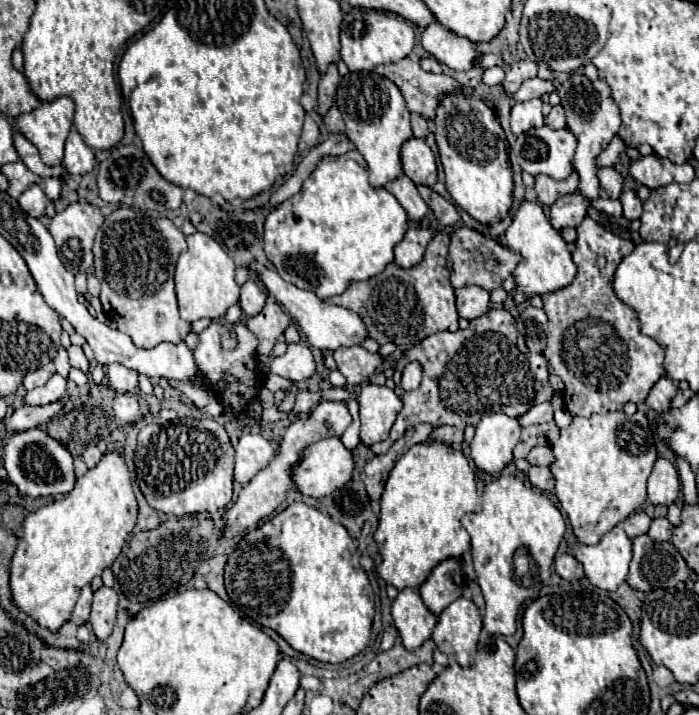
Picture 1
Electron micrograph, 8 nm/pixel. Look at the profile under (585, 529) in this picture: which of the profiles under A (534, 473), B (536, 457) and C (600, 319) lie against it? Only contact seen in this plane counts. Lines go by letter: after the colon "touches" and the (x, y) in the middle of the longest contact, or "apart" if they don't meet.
A: touches (552, 477)
B: touches (552, 455)
C: touches (597, 413)

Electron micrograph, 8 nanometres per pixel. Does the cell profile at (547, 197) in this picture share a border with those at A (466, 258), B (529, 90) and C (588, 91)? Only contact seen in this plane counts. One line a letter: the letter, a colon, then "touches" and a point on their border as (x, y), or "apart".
A: apart
B: apart
C: touches (578, 179)

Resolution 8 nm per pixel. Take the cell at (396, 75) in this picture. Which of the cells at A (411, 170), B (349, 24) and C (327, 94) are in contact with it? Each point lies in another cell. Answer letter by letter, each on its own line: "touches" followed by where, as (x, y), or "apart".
A: apart
B: touches (393, 62)
C: apart

